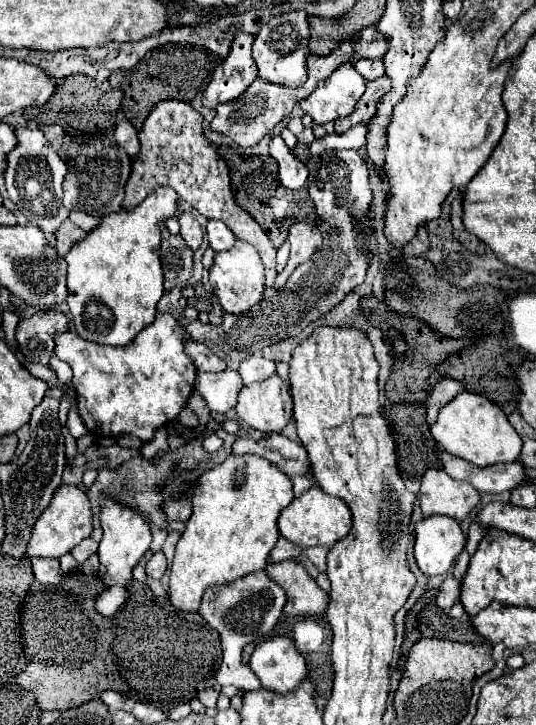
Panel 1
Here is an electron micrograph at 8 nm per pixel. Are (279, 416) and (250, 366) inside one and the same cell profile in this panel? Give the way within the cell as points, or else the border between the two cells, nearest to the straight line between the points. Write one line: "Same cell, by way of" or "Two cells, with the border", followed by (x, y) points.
Two cells, with the border (243, 386), (250, 386), (254, 383), (264, 382), (267, 378), (273, 377), (275, 374), (277, 374)

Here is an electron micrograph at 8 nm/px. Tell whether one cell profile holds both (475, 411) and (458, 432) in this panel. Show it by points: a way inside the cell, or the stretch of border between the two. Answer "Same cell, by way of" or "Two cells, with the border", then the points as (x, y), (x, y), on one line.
Same cell, by way of (472, 422)

